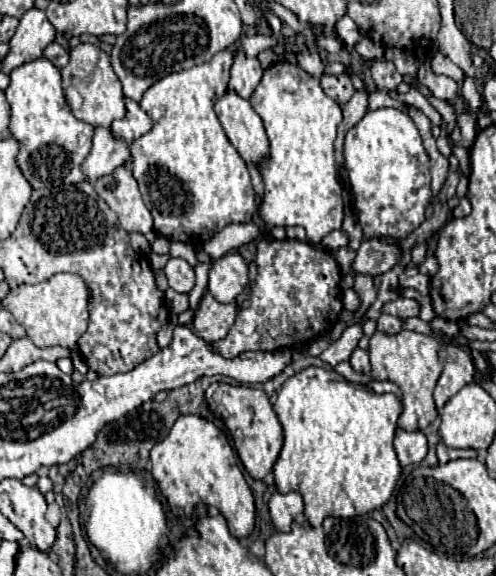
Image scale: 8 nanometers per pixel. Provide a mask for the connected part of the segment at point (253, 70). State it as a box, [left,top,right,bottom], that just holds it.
[228,54,264,100]

